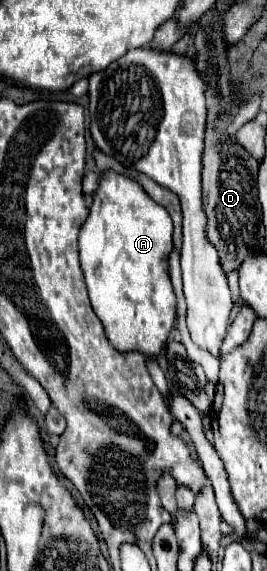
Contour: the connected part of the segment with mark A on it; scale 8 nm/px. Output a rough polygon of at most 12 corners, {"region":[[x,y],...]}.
{"region":[[100,175],[80,229],[92,309],[116,351],[172,331],[172,219]]}

